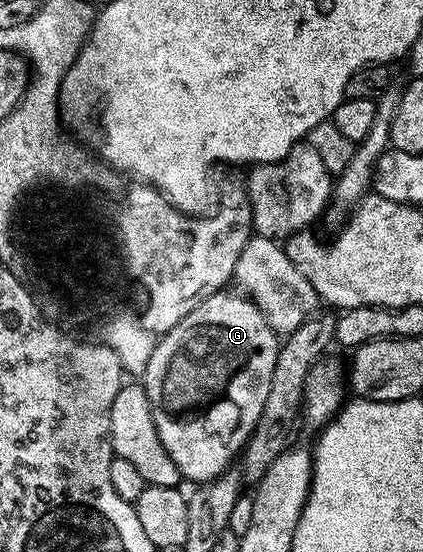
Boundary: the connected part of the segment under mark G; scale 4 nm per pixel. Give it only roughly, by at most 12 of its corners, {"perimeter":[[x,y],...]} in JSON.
{"perimeter":[[209,295],[141,374],[184,482],[247,445],[280,338],[250,297]]}

